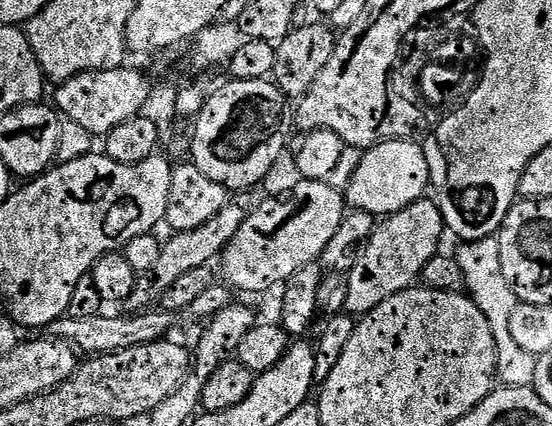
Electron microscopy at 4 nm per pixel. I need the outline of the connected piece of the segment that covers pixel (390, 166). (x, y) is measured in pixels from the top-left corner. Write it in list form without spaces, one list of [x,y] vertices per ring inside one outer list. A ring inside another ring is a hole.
[[[394,140],[380,143],[365,150],[359,157],[360,164],[352,171],[352,180],[348,183],[346,199],[355,210],[369,211],[373,217],[387,217],[393,211],[406,209],[412,203],[425,198],[428,178],[432,171],[428,168],[428,159],[419,147],[420,143],[408,140]]]

